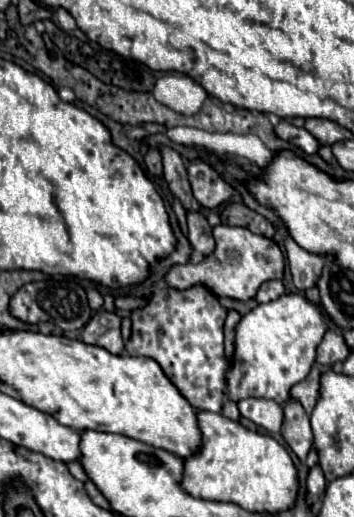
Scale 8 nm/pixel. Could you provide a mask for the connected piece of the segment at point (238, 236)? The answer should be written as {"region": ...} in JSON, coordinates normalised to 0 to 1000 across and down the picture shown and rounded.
{"region":[[[627,433],[605,441],[605,464],[610,464],[610,484],[599,491],[599,503],[571,503],[551,511],[542,507],[492,511],[469,530],[475,553],[520,561],[520,557],[571,549],[593,557],[610,573],[706,580],[723,573],[740,545],[802,538],[802,491],[774,464],[751,456],[729,456],[701,441],[627,437]]]}

